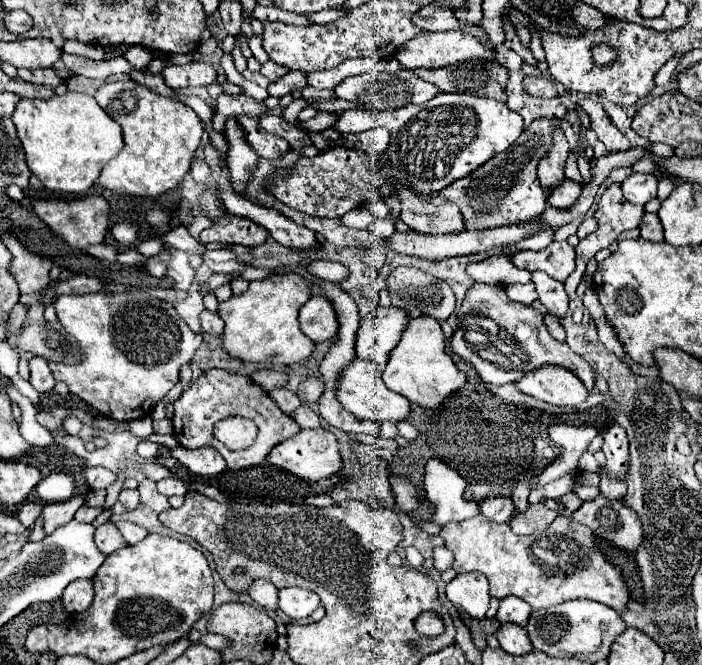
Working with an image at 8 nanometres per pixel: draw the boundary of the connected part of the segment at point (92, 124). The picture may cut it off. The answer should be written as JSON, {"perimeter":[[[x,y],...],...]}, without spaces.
{"perimeter":[[[66,92],[64,96],[50,96],[46,100],[22,98],[16,104],[12,122],[18,130],[18,138],[22,142],[28,168],[52,192],[68,192],[68,194],[86,192],[98,180],[100,170],[124,148],[122,128],[98,106],[98,102],[92,96],[80,92]]]}

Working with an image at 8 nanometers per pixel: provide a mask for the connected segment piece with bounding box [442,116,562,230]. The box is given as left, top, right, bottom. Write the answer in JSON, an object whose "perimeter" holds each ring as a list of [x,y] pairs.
{"perimeter":[[[556,116],[536,118],[530,126],[524,128],[512,148],[496,154],[472,174],[452,182],[442,190],[448,200],[458,204],[466,230],[486,230],[532,220],[546,208],[546,196],[540,188],[540,182],[536,182],[536,168],[540,156],[544,156],[544,152],[548,152],[548,148],[552,146],[552,132],[556,132],[560,124],[562,120]]]}

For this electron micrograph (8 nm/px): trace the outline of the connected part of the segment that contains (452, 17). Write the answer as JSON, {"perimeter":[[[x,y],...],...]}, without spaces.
{"perimeter":[[[435,2],[426,4],[424,8],[420,8],[420,12],[414,14],[414,24],[430,30],[430,32],[442,32],[442,30],[464,30],[470,32],[470,36],[480,38],[482,44],[490,46],[488,34],[484,32],[484,28],[480,24],[468,24],[464,20],[456,18],[456,12],[445,6],[438,6]]]}

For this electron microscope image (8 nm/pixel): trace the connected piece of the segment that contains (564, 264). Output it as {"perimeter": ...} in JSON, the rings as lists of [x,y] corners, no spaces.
{"perimeter":[[[552,242],[542,250],[526,250],[512,256],[512,262],[518,268],[530,272],[546,272],[552,278],[564,282],[566,276],[574,270],[574,248],[568,242]]]}

